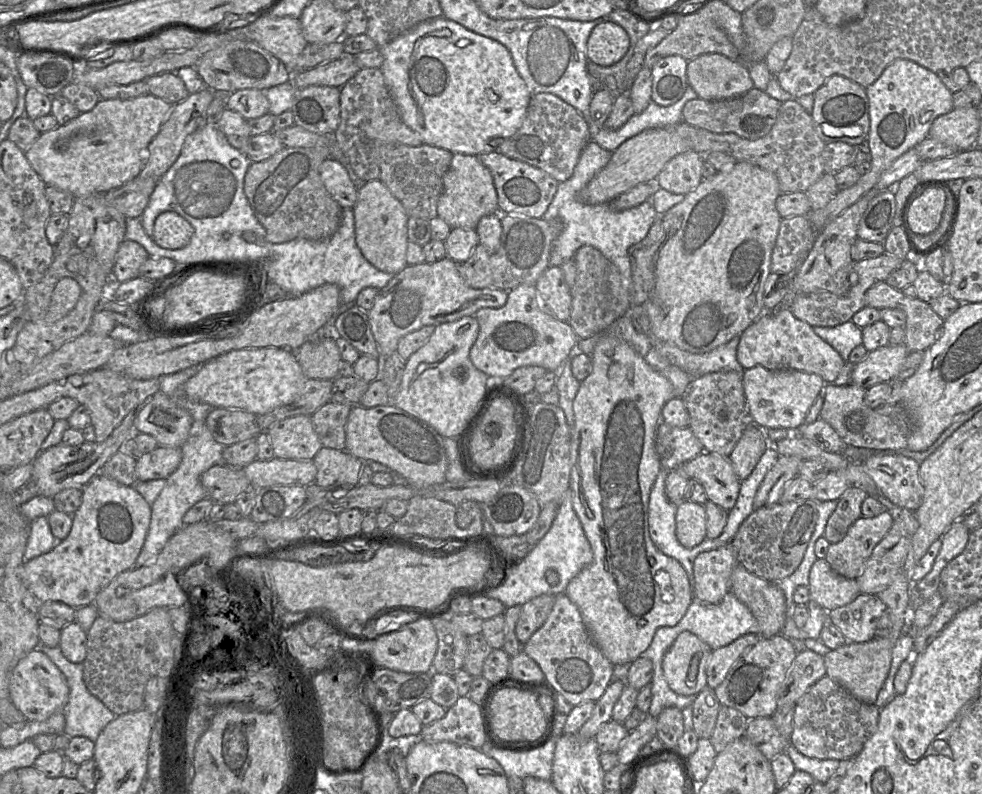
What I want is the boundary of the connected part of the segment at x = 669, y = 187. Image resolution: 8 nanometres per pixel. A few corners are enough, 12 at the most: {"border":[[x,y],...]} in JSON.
{"border":[[694,150],[670,159],[655,186],[686,195],[703,180],[705,156]]}

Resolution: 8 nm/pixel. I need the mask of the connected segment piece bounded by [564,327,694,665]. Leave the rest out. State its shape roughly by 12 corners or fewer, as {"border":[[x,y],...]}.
{"border":[[609,327],[574,399],[565,594],[613,664],[694,600],[654,545],[673,386]]}

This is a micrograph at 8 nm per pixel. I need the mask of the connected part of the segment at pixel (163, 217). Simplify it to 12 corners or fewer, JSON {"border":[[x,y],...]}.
{"border":[[176,212],[156,218],[151,238],[164,249],[188,245],[194,228]]}

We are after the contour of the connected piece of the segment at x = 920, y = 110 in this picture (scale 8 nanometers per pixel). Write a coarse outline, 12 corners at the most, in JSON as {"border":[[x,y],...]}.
{"border":[[909,59],[865,87],[871,169],[806,216],[821,231],[954,108]]}

